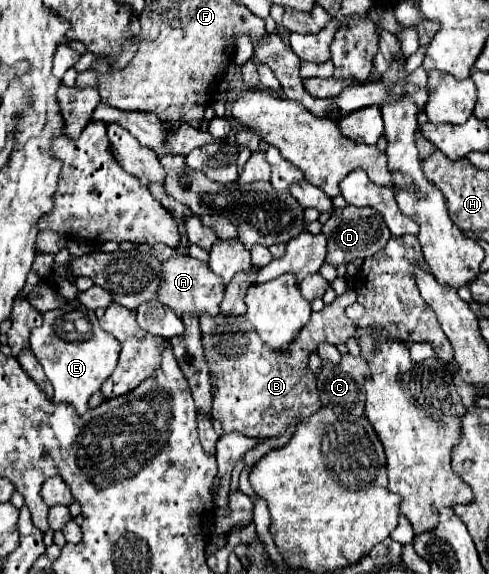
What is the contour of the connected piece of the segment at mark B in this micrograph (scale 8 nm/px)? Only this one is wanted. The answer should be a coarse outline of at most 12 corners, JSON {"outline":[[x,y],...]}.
{"outline":[[313,313],[285,355],[245,317],[201,319],[225,433],[271,439],[321,409],[307,355],[357,333]]}

